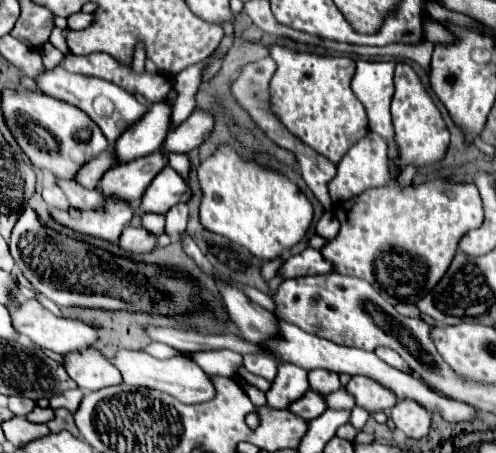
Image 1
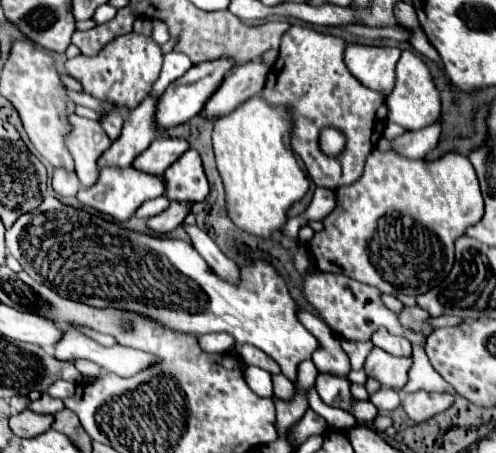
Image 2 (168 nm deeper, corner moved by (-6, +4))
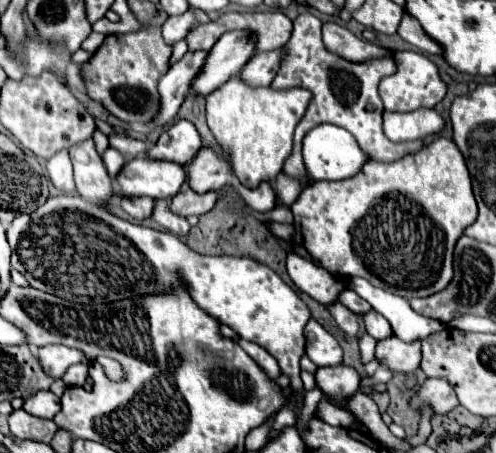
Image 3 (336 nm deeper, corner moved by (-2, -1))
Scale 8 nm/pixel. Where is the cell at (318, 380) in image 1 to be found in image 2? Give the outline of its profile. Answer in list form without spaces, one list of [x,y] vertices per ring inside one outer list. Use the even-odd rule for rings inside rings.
[[[298,311],[298,319],[310,333],[316,335],[318,339],[318,349],[312,355],[314,365],[318,367],[320,373],[336,373],[336,375],[348,375],[350,373],[350,359],[344,353],[340,345],[340,335],[336,335],[322,319],[308,311]]]

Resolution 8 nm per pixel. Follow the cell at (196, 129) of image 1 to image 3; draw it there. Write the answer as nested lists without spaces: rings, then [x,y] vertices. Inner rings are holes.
[[[280,48],[274,52],[262,52],[262,54],[254,54],[242,68],[240,72],[240,80],[244,84],[248,84],[250,88],[266,88],[270,86],[270,82],[274,80],[276,72],[278,72],[278,56],[280,56]]]

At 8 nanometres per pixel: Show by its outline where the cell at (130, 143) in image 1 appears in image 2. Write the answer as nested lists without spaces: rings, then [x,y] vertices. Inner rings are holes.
[[[232,57],[226,59],[212,59],[206,63],[198,63],[192,65],[190,71],[186,71],[182,77],[178,77],[174,83],[168,85],[168,89],[160,95],[158,101],[158,111],[156,111],[156,121],[162,129],[180,125],[188,119],[192,119],[194,115],[198,115],[202,111],[202,107],[206,105],[206,99],[210,99],[210,95],[220,87],[222,79],[230,73],[230,69],[236,65],[236,61]]]

